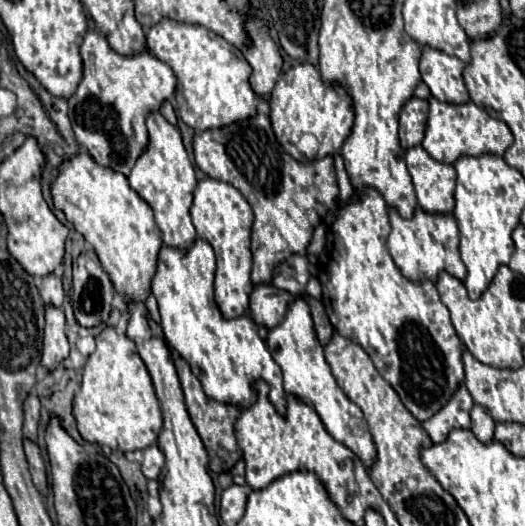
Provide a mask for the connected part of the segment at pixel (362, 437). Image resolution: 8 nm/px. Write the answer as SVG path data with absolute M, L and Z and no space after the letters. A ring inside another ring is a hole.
M300 294L296 296L286 310L286 318L268 332L266 338L266 346L272 354L272 358L278 362L278 366L282 368L284 374L284 390L288 394L298 396L304 402L310 402L318 416L322 418L326 430L342 444L346 444L368 468L374 462L376 456L376 448L372 442L372 436L368 432L368 424L364 420L362 410L342 392L342 388L338 386L336 378L332 376L332 370L324 358L324 348L316 336L314 330L314 322L312 322L312 314L310 314L310 306L306 302L306 298Z

